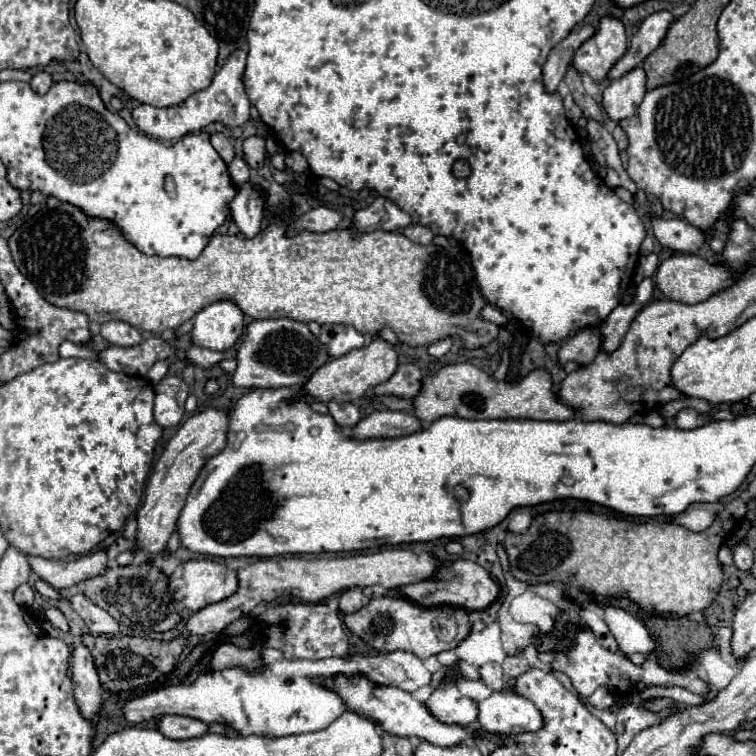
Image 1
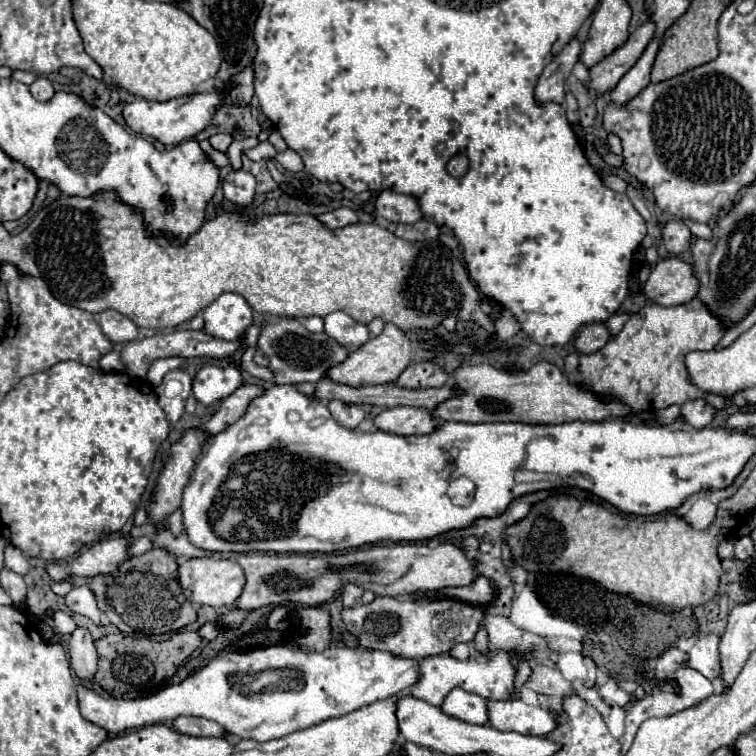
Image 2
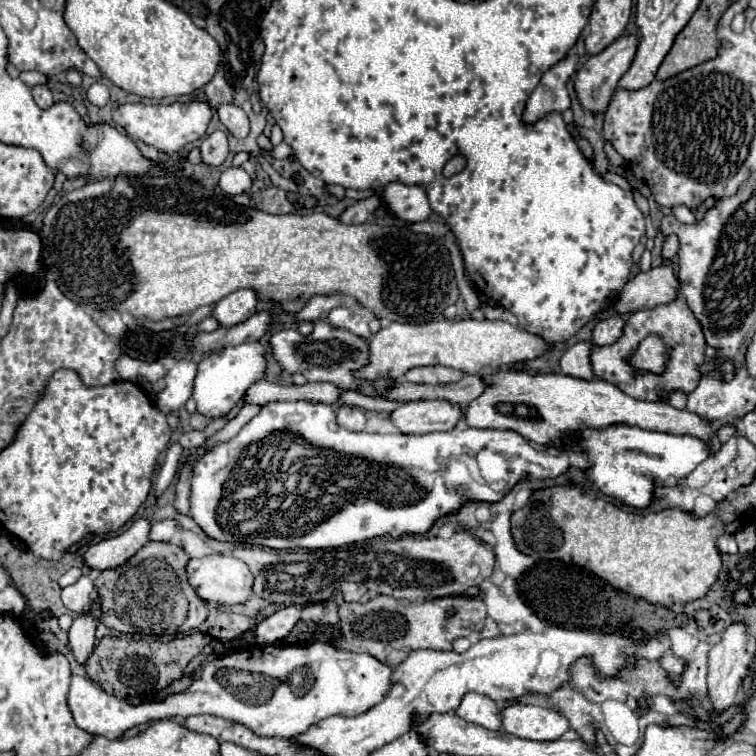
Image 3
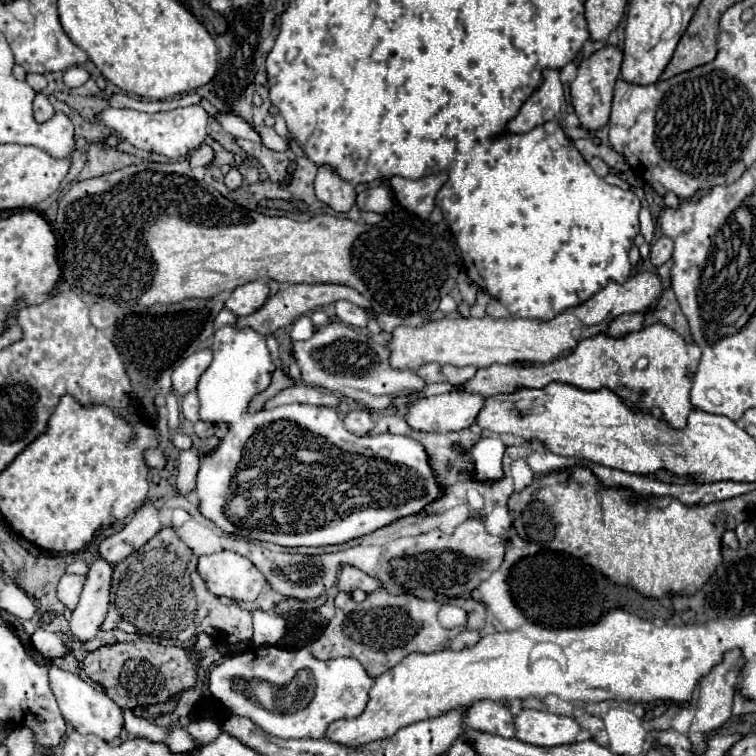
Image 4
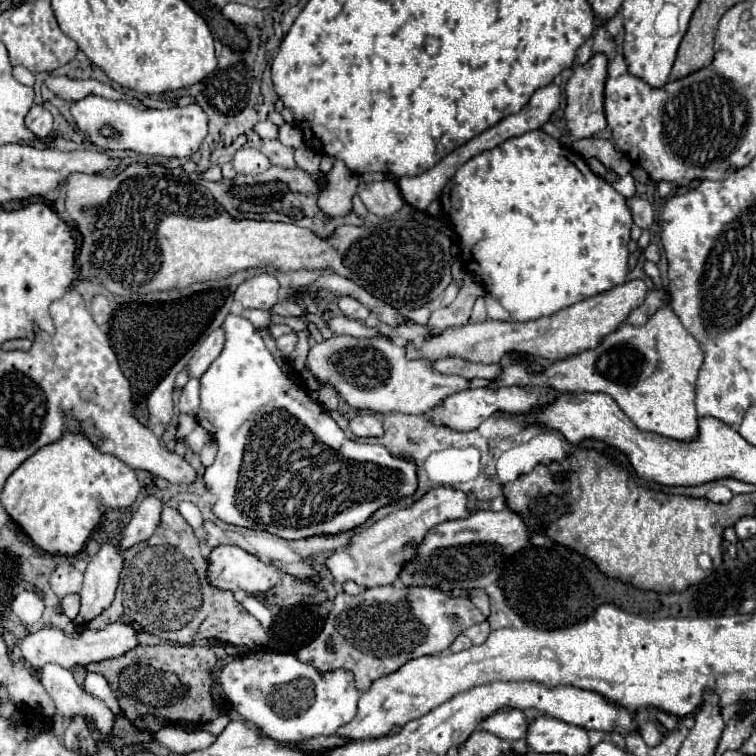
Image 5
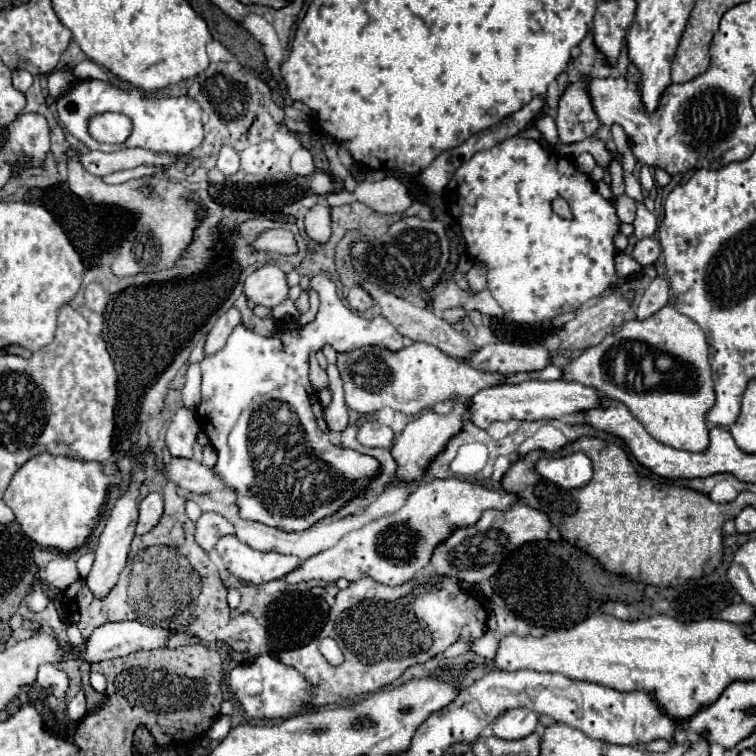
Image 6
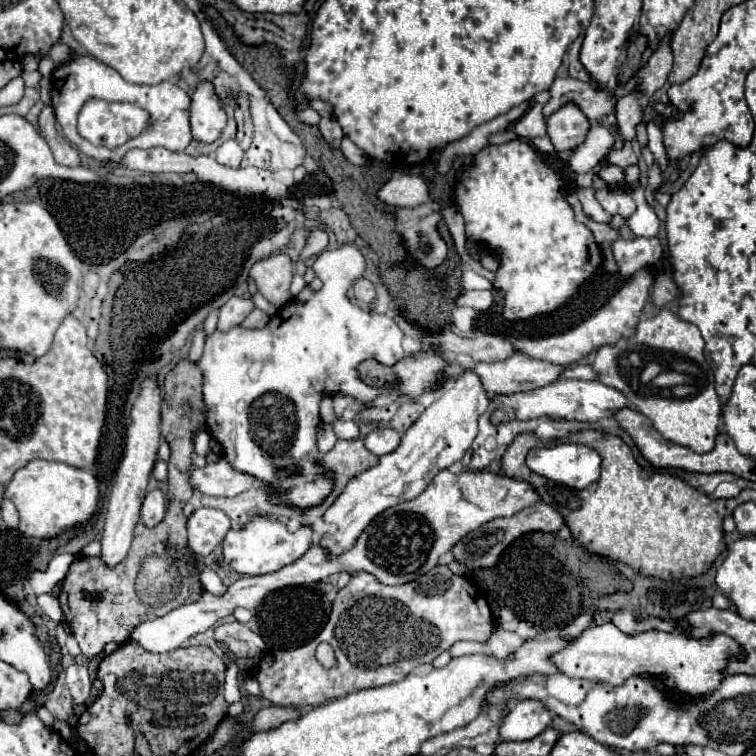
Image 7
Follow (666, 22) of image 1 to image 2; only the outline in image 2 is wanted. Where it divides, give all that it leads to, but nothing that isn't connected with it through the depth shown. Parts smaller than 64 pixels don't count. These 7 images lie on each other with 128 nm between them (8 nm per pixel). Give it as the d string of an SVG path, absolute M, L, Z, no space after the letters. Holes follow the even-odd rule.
M648 20L642 24L636 32L630 34L628 42L620 46L616 52L612 52L608 58L604 58L600 64L590 68L590 82L586 84L588 88L596 90L598 94L604 94L606 90L612 90L618 80L638 62L650 40L654 38L656 24Z

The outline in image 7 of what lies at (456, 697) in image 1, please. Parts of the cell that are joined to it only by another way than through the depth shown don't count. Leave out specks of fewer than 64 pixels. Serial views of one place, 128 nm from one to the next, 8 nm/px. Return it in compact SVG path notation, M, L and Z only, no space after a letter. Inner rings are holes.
M522 700L516 702L516 706L504 716L500 726L500 738L502 740L532 740L532 736L538 736L548 728L552 722L552 714L544 708L544 704L536 700Z

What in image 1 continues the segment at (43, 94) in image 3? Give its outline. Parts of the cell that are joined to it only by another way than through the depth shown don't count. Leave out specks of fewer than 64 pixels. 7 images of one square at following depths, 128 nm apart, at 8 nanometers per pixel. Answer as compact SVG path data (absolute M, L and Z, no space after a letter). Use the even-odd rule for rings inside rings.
M36 72L36 74L32 76L32 80L30 80L30 86L32 86L34 92L46 94L46 92L50 90L50 86L52 86L52 78L50 78L48 72Z

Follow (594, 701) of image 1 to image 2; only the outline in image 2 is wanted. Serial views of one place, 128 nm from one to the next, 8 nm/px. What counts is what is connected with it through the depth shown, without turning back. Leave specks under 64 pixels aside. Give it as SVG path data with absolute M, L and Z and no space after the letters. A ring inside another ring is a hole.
M606 680L602 686L598 686L598 692L606 704L618 704L626 706L630 702L630 694L626 694L614 680Z

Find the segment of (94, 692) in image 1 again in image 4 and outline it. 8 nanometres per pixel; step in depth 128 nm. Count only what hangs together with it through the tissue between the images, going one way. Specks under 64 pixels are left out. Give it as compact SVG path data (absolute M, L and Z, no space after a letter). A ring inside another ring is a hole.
M98 558L88 572L78 608L72 612L70 618L70 632L76 640L90 642L104 622L110 604L110 580L112 566Z

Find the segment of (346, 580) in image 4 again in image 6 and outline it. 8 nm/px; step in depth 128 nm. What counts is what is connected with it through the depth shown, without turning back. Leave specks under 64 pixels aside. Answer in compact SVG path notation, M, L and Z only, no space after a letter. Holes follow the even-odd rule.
M422 480L398 512L380 520L372 520L360 530L346 534L332 548L308 558L300 568L284 576L284 580L290 584L298 584L304 580L336 582L338 578L356 582L362 576L370 576L380 584L398 586L426 568L432 556L432 548L436 548L436 544L440 544L440 540L444 540L444 536L448 536L452 528L472 526L484 510L508 510L512 504L516 504L516 496L498 492L488 486L470 484L466 480Z

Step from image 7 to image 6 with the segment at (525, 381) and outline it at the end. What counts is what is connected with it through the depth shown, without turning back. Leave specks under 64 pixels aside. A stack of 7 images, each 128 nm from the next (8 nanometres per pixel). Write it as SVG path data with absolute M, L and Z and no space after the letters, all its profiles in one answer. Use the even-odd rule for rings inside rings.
M416 342L396 352L382 346L362 346L352 352L338 352L336 364L344 382L346 404L360 414L376 414L388 406L406 416L414 416L446 400L468 400L480 388L502 384L504 378L502 374L468 368L468 364L446 356L424 342Z

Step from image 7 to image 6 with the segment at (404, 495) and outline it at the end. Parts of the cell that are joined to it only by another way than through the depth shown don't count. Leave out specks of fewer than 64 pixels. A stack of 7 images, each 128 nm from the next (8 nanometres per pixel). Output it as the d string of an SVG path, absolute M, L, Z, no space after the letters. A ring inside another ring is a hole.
M456 402L450 414L436 414L428 410L428 412L422 412L416 420L412 420L404 428L402 436L396 440L392 448L392 456L396 456L396 460L400 460L400 468L404 468L404 472L400 472L404 480L420 482L424 478L424 464L428 464L428 460L432 460L432 456L436 456L436 452L444 448L444 440L448 440L448 436L454 436L456 432L460 432L460 424L466 412L468 412L468 402Z

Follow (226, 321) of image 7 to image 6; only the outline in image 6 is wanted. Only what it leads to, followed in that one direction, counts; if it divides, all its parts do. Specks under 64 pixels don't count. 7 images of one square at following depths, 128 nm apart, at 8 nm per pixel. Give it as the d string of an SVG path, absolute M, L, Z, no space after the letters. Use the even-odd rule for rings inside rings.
M230 308L224 316L220 316L216 320L214 328L210 330L210 334L206 338L206 344L204 344L204 354L210 356L210 354L216 354L218 350L222 350L236 324L240 324L240 312L236 308Z

